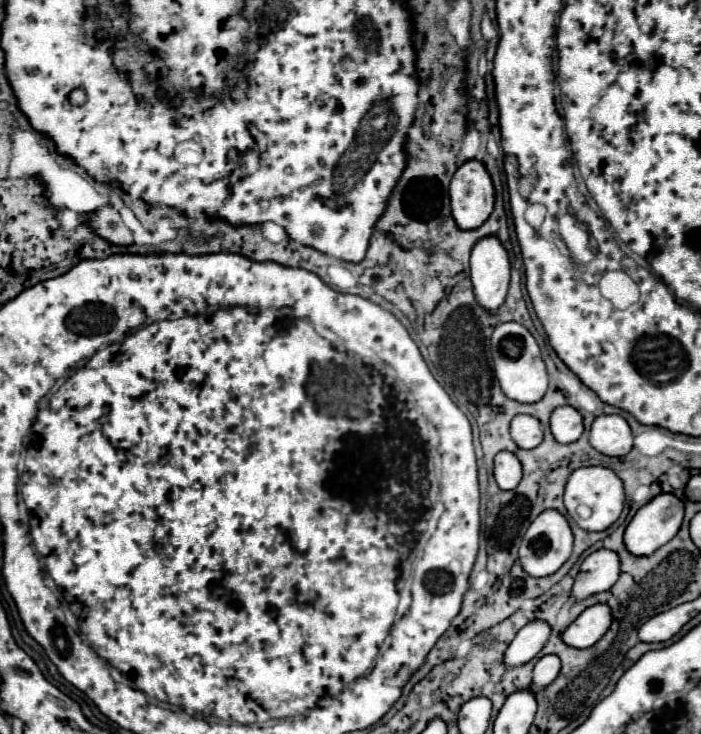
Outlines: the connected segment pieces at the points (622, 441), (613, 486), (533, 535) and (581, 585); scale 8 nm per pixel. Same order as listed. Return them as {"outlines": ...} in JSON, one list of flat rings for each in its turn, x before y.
{"outlines":[[[600,415,594,419,590,429,590,445,596,451,608,457,622,457,630,453,632,443,634,435,620,415]],[[580,467,568,477,566,493,564,493,564,505,566,505,568,515,584,531,604,531,604,529,608,529,620,517,620,513,624,509,624,501,626,501,626,497,624,497,622,481,612,469,606,469,606,467]],[[558,511,540,513,528,527,520,545,520,565,532,577,548,577,556,573,572,553,572,529]],[[608,549,594,551,582,561,570,597,576,601,584,601,594,593,608,591,616,583,618,573,620,573,620,559,614,551]]]}

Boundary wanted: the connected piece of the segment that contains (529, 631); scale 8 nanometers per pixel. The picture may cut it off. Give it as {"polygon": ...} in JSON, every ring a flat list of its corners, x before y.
{"polygon":[[536,619,530,621,526,627,522,627,516,637,512,639,512,643,508,645,506,653,504,653,504,665,508,667,520,667,526,665,530,659,534,659,540,649,546,645,550,637,550,627]]}

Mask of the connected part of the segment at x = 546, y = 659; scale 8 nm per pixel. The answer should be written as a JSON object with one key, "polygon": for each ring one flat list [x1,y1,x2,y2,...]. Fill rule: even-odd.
{"polygon":[[544,655,534,665,534,687,544,689,548,687,560,673,560,659,556,655]]}

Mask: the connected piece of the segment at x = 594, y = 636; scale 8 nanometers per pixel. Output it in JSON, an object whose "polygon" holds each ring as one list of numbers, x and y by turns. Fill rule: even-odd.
{"polygon":[[594,605,586,609,566,631,564,643,574,649,588,649,600,641,612,623,612,613,606,605]]}

